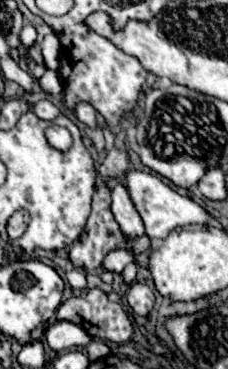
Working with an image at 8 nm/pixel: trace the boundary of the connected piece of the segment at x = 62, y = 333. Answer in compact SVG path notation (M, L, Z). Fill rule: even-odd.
M56 321L46 331L46 339L54 351L64 351L70 347L86 347L92 337L88 337L88 333L84 329L80 329L78 325L70 323L70 321Z

